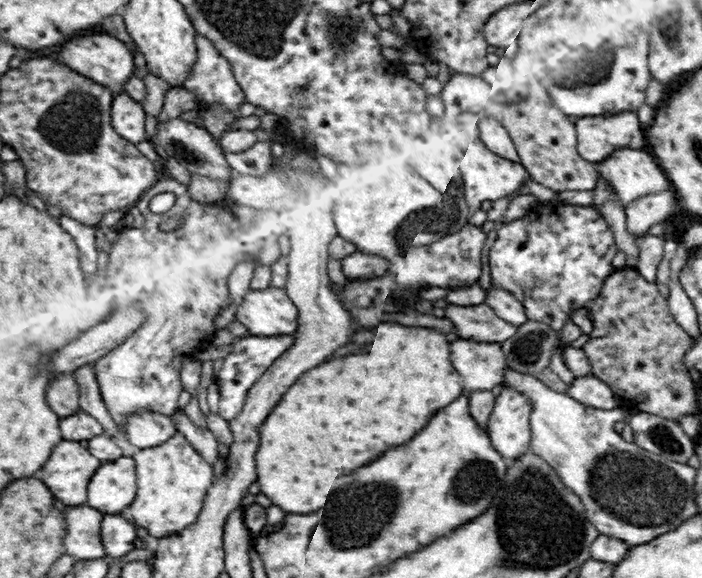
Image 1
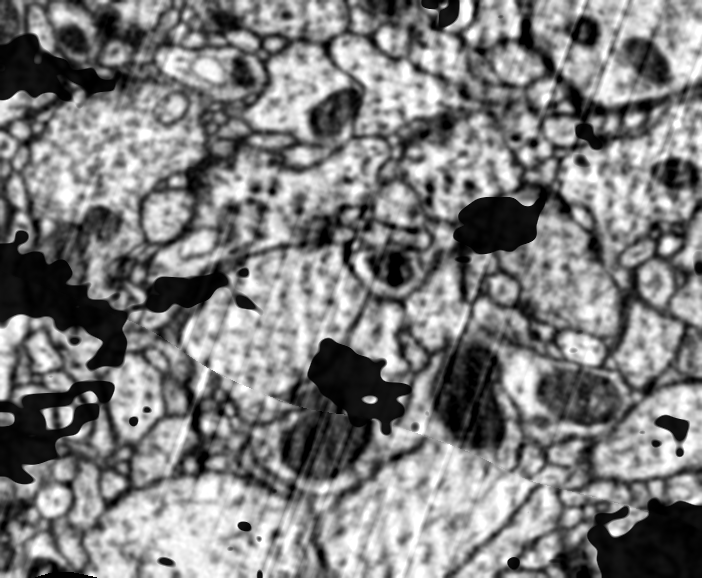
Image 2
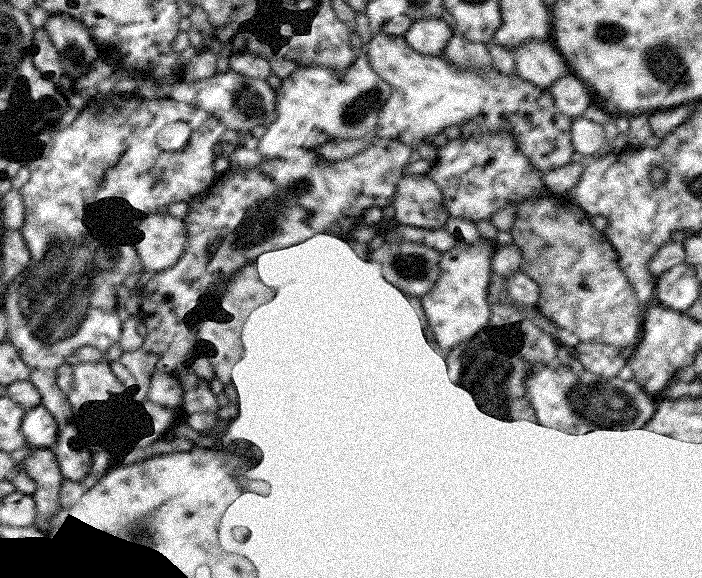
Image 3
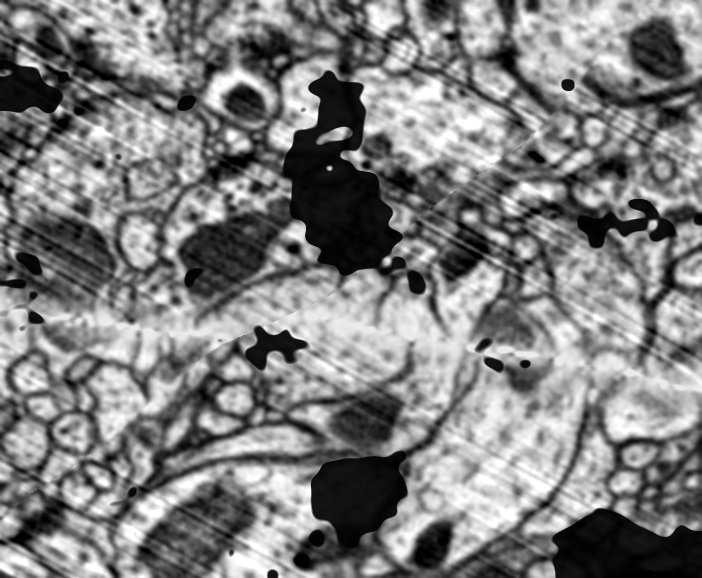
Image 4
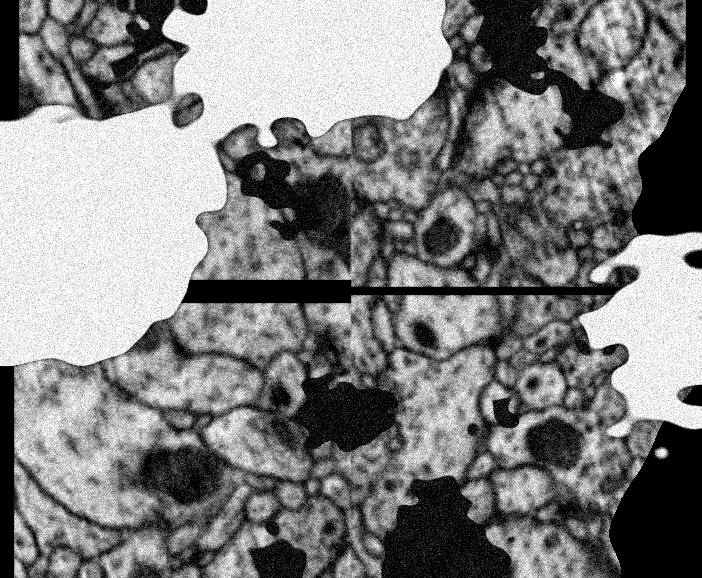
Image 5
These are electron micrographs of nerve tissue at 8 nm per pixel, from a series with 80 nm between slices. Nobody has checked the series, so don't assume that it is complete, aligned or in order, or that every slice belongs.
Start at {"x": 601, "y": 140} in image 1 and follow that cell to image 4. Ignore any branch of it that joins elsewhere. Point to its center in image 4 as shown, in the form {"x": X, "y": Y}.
{"x": 481, "y": 25}

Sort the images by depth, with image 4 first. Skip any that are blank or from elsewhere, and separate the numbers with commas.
4, 5, 3, 2, 1

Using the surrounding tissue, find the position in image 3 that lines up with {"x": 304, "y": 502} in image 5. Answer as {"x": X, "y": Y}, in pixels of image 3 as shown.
{"x": 519, "y": 242}

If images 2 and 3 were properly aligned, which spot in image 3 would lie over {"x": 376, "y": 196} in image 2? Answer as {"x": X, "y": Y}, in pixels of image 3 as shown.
{"x": 398, "y": 197}

